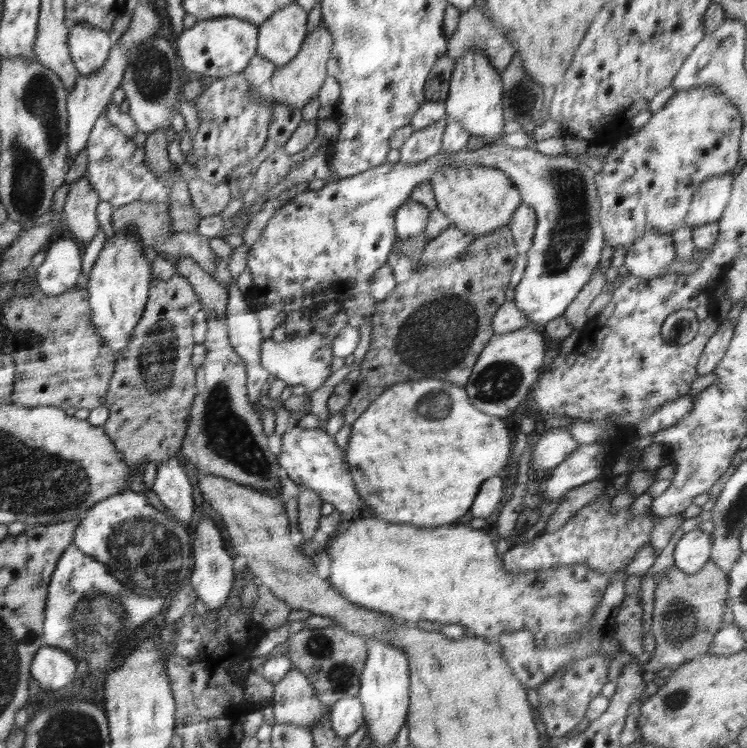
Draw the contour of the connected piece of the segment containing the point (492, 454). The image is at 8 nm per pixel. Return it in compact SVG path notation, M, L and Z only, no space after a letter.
M430 379L395 384L375 398L351 424L345 456L354 488L362 504L370 506L370 514L394 524L436 528L452 525L464 516L484 480L506 473L512 448L512 439L502 418L474 408L464 387Z

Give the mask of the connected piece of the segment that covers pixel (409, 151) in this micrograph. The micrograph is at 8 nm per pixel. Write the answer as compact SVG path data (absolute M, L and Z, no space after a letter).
M447 116L434 122L422 130L415 130L414 134L400 146L400 159L404 163L418 163L441 151L441 140L448 123Z

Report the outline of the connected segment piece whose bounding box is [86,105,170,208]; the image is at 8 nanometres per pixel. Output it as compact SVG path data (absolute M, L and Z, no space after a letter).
M108 105L100 113L100 117L96 119L87 140L87 174L90 184L98 191L101 200L110 202L114 208L124 206L124 204L134 202L134 200L169 204L170 187L164 185L160 179L156 179L156 175L144 163L144 158L146 158L144 147L137 146L131 137L126 136L118 127L108 121L106 108Z

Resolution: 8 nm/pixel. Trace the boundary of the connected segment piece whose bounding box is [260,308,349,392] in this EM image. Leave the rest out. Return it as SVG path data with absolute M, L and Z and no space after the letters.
M342 308L330 322L328 333L315 333L312 330L310 334L302 338L292 338L292 340L282 342L276 342L272 338L265 339L260 346L261 366L271 375L271 379L279 379L280 382L292 386L302 384L308 392L318 390L318 387L322 386L333 373L330 365L335 356L332 354L330 346L332 346L332 340L336 338L336 334L348 326L348 319L349 317Z

